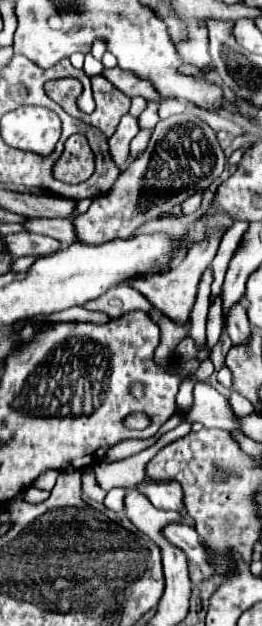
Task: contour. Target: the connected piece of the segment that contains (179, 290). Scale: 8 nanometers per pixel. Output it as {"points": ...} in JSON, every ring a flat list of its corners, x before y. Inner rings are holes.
{"points":[[219,228,219,232,207,232,207,236,201,242,193,242,193,246,187,250,187,254,183,258,179,258,177,264,169,272,157,274,157,276,147,276,147,278,127,280,125,284,131,284,133,290,143,294,151,302,151,306,161,310,167,318,171,318,177,324,185,324,189,314,191,314,191,308,195,304,195,296,197,296,197,286,199,286,201,274,205,272,205,268,215,258,215,252,219,248,219,240,221,240,223,232,225,232,225,228]]}

